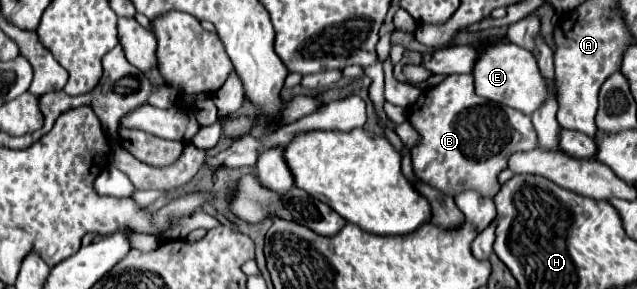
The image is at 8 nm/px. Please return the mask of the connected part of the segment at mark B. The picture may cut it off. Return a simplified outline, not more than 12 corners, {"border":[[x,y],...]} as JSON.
{"border":[[472,75],[422,91],[414,175],[494,197],[530,117],[478,97]]}

